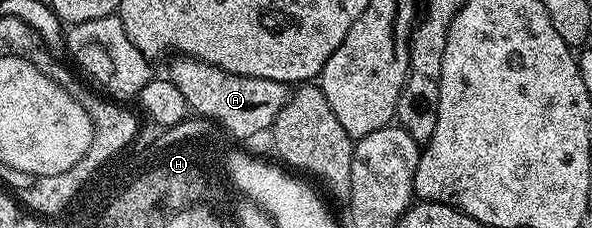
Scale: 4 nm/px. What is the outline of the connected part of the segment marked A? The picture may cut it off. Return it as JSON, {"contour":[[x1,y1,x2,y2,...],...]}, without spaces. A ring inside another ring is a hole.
{"contour":[[178,55,176,59,171,79,179,86,183,98,187,98,190,110,198,117,212,121,218,129,226,128,241,140,260,132,268,133,291,91,288,84,280,84,271,78,231,74,219,66,196,60,194,56]]}

